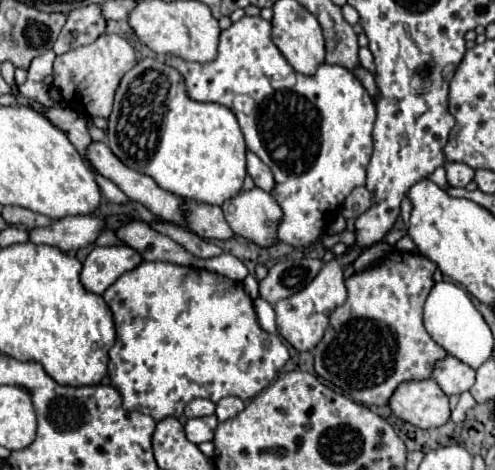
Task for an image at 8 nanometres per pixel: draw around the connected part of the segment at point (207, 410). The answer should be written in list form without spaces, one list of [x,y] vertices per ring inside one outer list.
[[[196,398],[192,402],[188,402],[184,414],[186,418],[202,418],[202,416],[212,416],[216,410],[216,404],[206,400],[206,398]]]

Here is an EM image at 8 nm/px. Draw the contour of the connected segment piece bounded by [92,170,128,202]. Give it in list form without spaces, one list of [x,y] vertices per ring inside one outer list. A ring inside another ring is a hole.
[[[92,170],[92,172],[94,172],[94,176],[96,176],[96,182],[98,182],[104,198],[108,198],[108,200],[112,200],[112,202],[126,202],[126,200],[128,200],[126,194],[124,194],[112,180],[100,178],[100,174],[96,174],[96,170]]]

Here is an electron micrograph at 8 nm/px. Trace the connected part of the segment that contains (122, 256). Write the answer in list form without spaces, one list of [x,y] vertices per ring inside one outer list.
[[[96,246],[80,272],[80,282],[86,290],[94,294],[104,294],[104,290],[114,284],[124,272],[134,270],[144,258],[136,254],[130,246]]]

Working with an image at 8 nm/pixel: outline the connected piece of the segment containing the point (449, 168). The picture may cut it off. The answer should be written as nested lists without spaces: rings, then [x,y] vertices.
[[[448,162],[448,164],[444,164],[444,168],[446,168],[446,174],[448,174],[448,184],[450,186],[466,188],[466,184],[474,180],[474,170],[468,164]]]

